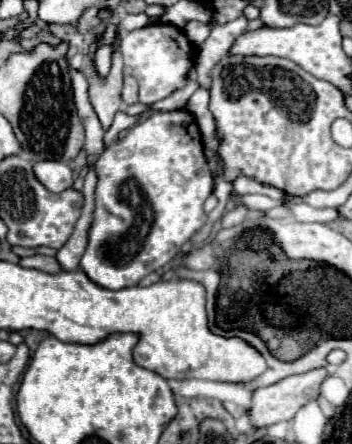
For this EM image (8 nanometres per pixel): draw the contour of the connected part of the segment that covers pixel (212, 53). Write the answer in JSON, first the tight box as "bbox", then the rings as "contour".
{"bbox":[195,16,247,90],"contour":[[[245,16],[231,20],[231,24],[215,24],[211,36],[199,46],[199,56],[195,56],[195,72],[197,72],[199,86],[211,90],[213,66],[227,56],[227,48],[231,48],[235,36],[239,36],[245,28],[247,28]]]}

